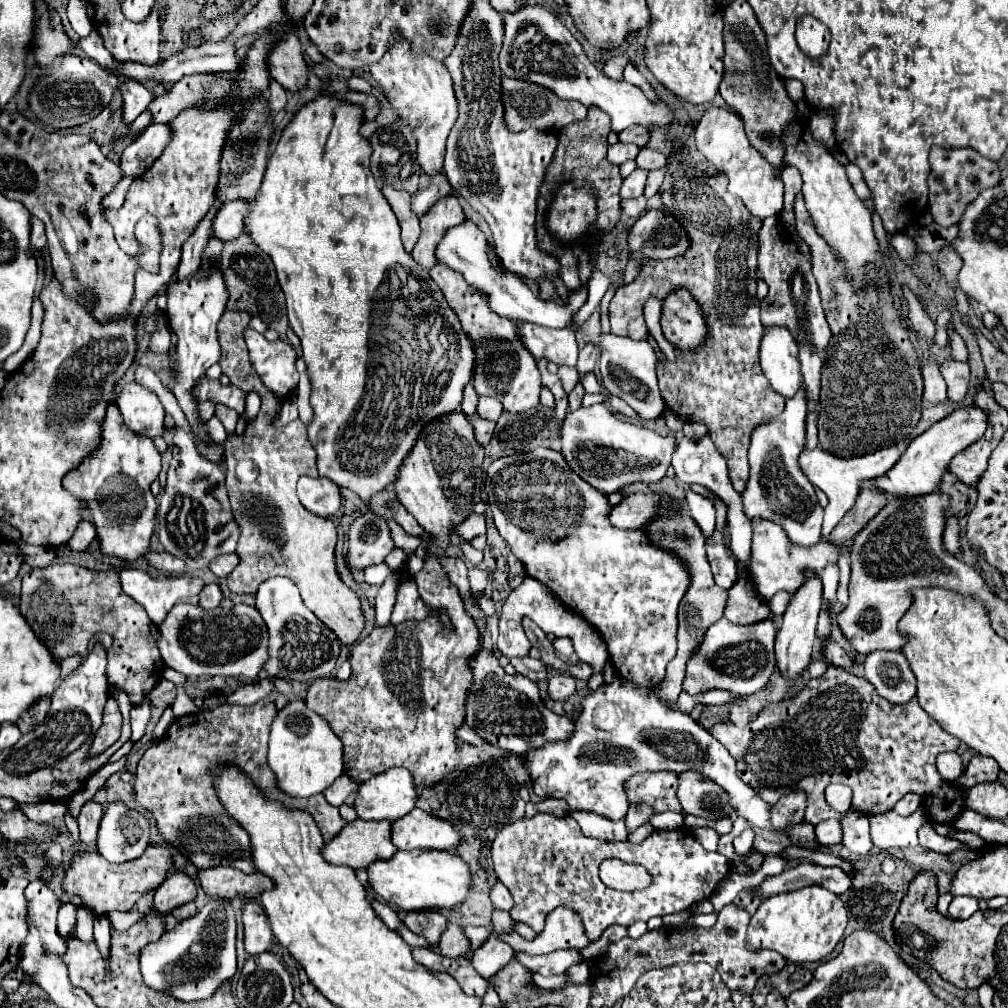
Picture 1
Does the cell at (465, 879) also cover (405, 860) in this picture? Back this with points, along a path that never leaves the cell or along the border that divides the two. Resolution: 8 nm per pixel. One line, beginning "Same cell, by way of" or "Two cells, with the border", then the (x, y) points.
Same cell, by way of (435, 872)

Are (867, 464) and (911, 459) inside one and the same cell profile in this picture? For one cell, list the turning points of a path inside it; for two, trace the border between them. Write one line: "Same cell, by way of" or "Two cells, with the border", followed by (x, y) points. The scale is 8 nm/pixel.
Two cells, with the border (872, 482), (878, 477), (884, 476), (884, 473), (887, 473), (896, 464), (896, 461), (899, 461), (907, 447), (907, 442)

